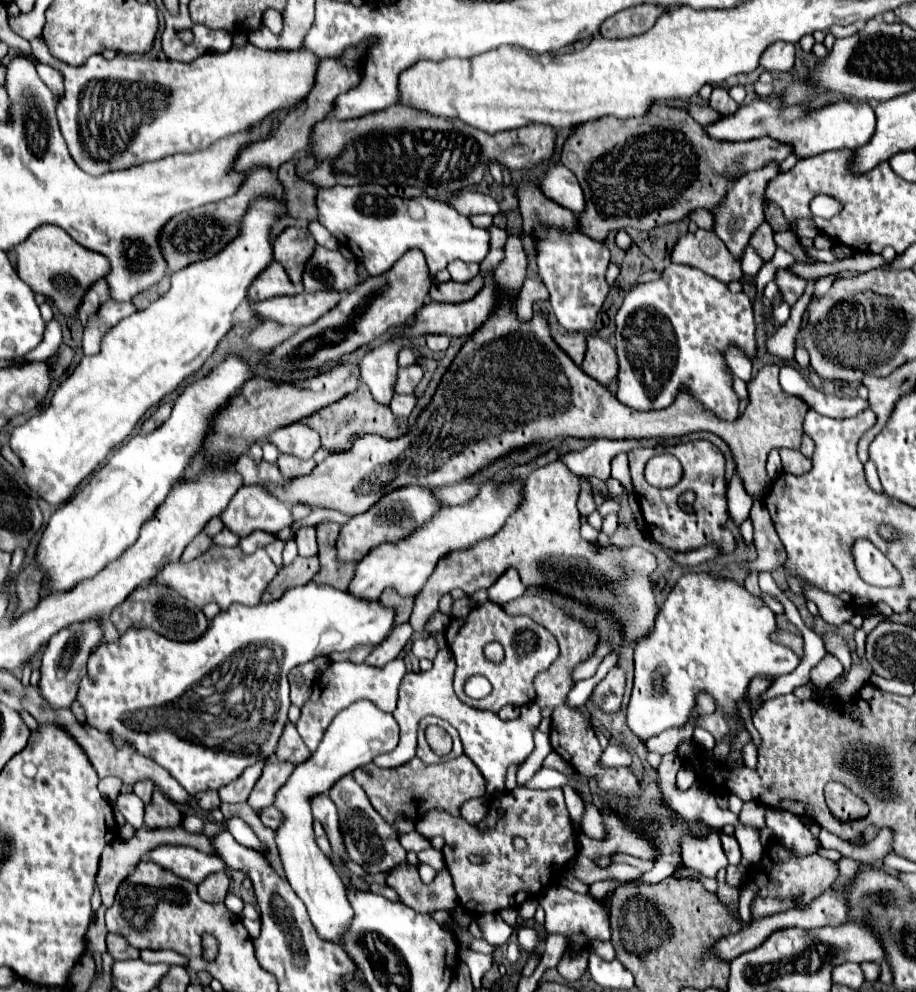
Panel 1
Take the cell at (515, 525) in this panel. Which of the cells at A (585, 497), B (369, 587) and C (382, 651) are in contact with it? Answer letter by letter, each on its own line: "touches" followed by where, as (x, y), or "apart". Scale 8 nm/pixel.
A: touches (578, 495)
B: touches (480, 539)
C: touches (411, 628)

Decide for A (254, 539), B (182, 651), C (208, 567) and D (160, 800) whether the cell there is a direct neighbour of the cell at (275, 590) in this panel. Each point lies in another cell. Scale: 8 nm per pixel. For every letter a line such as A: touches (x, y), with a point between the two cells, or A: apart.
A: apart
B: touches (286, 591)
C: touches (267, 585)
D: apart

